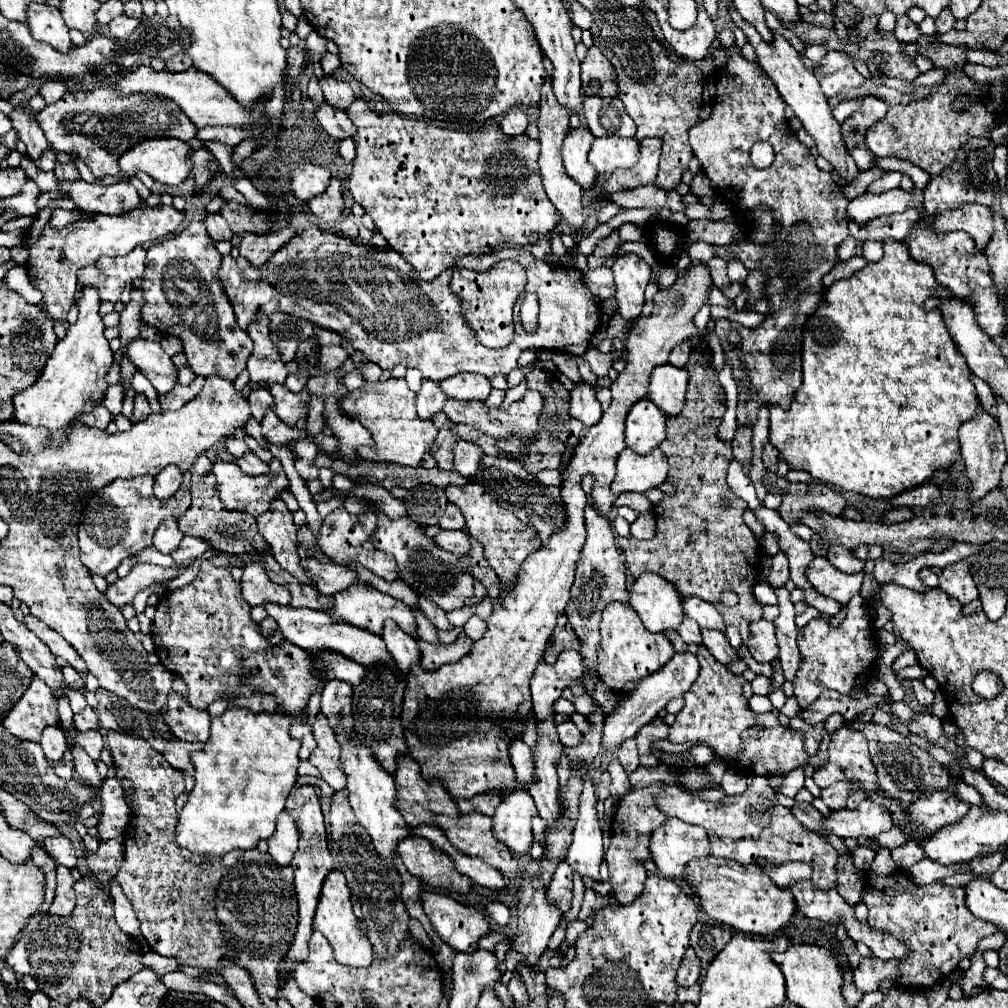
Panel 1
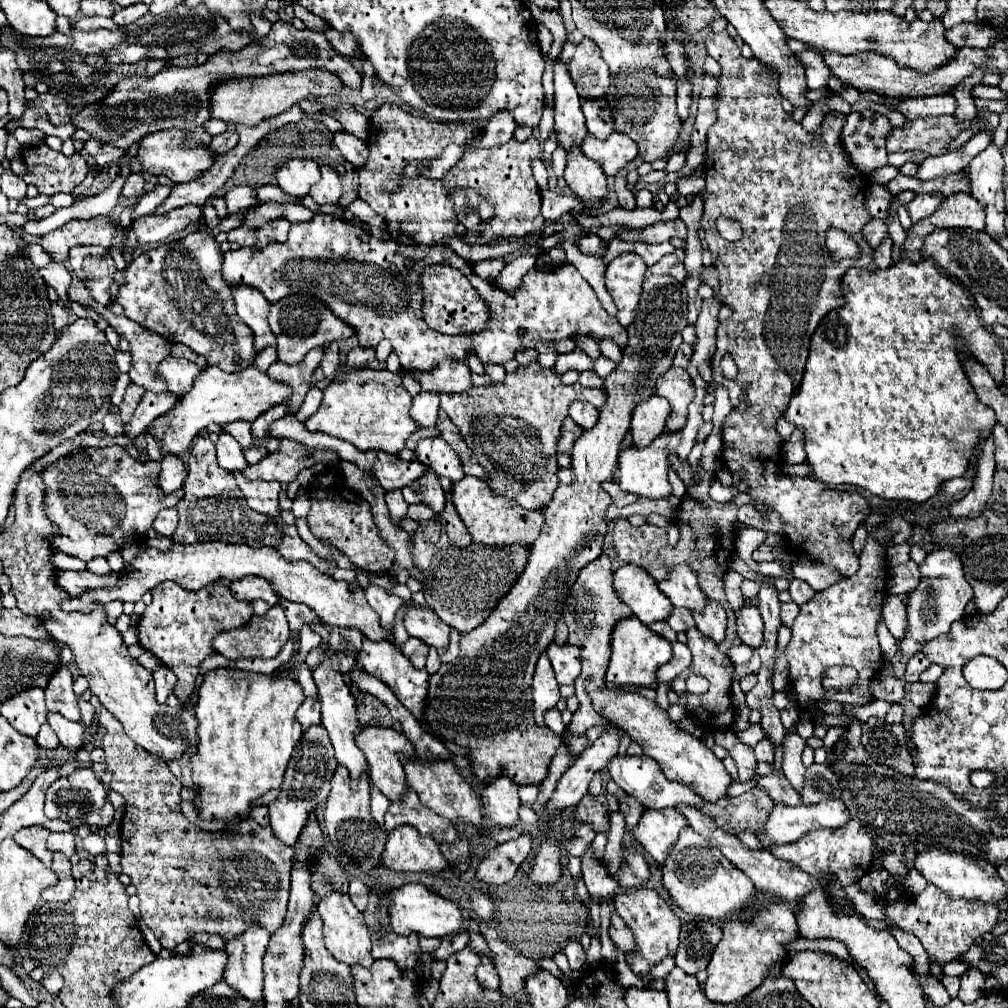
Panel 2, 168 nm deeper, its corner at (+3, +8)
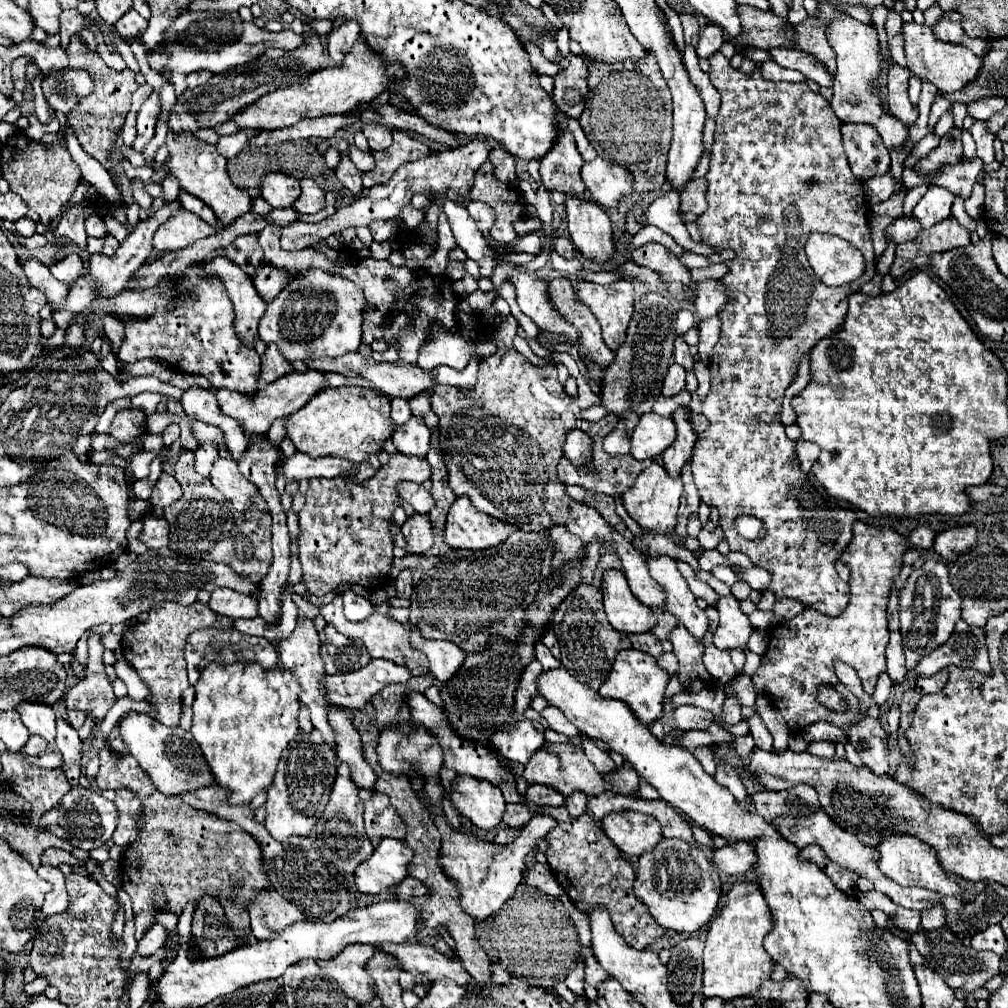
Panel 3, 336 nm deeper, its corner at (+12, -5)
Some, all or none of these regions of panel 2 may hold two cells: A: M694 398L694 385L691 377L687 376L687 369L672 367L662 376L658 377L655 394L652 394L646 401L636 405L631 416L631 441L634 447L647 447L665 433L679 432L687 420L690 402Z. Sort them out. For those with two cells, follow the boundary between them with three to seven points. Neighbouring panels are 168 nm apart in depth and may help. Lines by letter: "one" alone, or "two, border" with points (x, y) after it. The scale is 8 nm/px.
A: two, border (655, 394), (659, 394), (670, 407), (665, 420), (666, 432)

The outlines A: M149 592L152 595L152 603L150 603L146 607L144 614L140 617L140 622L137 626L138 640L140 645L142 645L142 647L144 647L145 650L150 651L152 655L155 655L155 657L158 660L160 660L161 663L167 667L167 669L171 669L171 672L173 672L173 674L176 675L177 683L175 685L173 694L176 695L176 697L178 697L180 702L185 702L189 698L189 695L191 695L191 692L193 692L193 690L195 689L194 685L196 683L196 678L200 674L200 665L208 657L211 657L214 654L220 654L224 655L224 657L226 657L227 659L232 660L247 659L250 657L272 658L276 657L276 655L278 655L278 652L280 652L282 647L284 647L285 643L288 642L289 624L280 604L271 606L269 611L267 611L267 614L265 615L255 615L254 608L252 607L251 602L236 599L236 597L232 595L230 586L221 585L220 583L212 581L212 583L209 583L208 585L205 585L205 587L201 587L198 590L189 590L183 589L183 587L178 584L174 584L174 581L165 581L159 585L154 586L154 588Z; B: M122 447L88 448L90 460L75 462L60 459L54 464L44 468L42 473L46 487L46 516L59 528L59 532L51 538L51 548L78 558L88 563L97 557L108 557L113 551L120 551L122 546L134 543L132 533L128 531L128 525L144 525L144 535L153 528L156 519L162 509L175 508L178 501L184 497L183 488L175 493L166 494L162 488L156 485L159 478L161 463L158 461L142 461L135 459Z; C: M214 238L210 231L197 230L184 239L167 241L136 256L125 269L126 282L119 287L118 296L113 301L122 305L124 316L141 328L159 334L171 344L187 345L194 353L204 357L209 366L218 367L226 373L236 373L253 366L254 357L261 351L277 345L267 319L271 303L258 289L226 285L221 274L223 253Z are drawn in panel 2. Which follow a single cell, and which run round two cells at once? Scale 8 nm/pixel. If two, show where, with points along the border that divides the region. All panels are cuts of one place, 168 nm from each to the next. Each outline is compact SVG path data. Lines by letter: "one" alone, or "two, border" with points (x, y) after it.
A: two, border (253, 613), (243, 626), (221, 632), (213, 640), (212, 646), (217, 653)
B: one
C: two, border (231, 288), (235, 313), (250, 330), (253, 337), (253, 349), (256, 354)

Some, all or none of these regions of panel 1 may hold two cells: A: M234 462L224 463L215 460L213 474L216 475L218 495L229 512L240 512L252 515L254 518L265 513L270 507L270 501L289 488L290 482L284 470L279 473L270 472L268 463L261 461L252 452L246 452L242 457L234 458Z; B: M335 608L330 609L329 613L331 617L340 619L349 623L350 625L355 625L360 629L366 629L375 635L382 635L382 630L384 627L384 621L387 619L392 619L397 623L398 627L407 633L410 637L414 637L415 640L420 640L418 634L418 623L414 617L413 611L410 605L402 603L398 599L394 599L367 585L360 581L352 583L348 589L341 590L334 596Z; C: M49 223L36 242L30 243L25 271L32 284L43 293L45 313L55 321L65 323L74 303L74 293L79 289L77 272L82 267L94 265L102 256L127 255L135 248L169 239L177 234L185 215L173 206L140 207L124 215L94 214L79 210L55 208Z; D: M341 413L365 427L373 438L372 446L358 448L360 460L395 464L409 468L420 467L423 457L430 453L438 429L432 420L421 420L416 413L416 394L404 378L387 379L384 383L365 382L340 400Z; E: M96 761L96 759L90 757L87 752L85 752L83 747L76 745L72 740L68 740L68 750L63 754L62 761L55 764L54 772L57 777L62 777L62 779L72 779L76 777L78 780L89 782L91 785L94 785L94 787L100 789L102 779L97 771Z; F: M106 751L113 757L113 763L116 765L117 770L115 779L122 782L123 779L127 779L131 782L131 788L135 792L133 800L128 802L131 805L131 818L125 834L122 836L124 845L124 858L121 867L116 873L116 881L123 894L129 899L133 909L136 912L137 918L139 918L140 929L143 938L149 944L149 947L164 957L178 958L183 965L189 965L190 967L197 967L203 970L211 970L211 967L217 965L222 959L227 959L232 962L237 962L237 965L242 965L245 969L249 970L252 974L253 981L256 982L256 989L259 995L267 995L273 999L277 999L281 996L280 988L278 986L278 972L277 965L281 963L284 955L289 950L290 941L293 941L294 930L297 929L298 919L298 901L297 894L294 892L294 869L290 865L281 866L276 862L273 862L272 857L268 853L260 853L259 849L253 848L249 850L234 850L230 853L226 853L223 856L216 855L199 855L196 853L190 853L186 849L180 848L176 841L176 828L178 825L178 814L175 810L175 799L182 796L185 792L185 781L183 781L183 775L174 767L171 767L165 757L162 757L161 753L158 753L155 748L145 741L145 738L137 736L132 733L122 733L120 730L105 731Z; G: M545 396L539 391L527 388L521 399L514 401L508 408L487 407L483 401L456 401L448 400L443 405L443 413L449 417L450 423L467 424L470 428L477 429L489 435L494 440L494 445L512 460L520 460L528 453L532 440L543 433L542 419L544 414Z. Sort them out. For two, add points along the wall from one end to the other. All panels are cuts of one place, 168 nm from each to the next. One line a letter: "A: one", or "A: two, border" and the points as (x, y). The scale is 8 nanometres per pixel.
A: two, border (234, 461), (244, 472), (257, 474), (269, 472)
B: one
C: two, border (94, 214), (90, 218), (83, 217), (78, 219), (63, 228), (52, 228), (47, 224)
D: one
E: two, border (68, 750), (71, 755), (73, 774), (75, 776)
F: one
G: one

